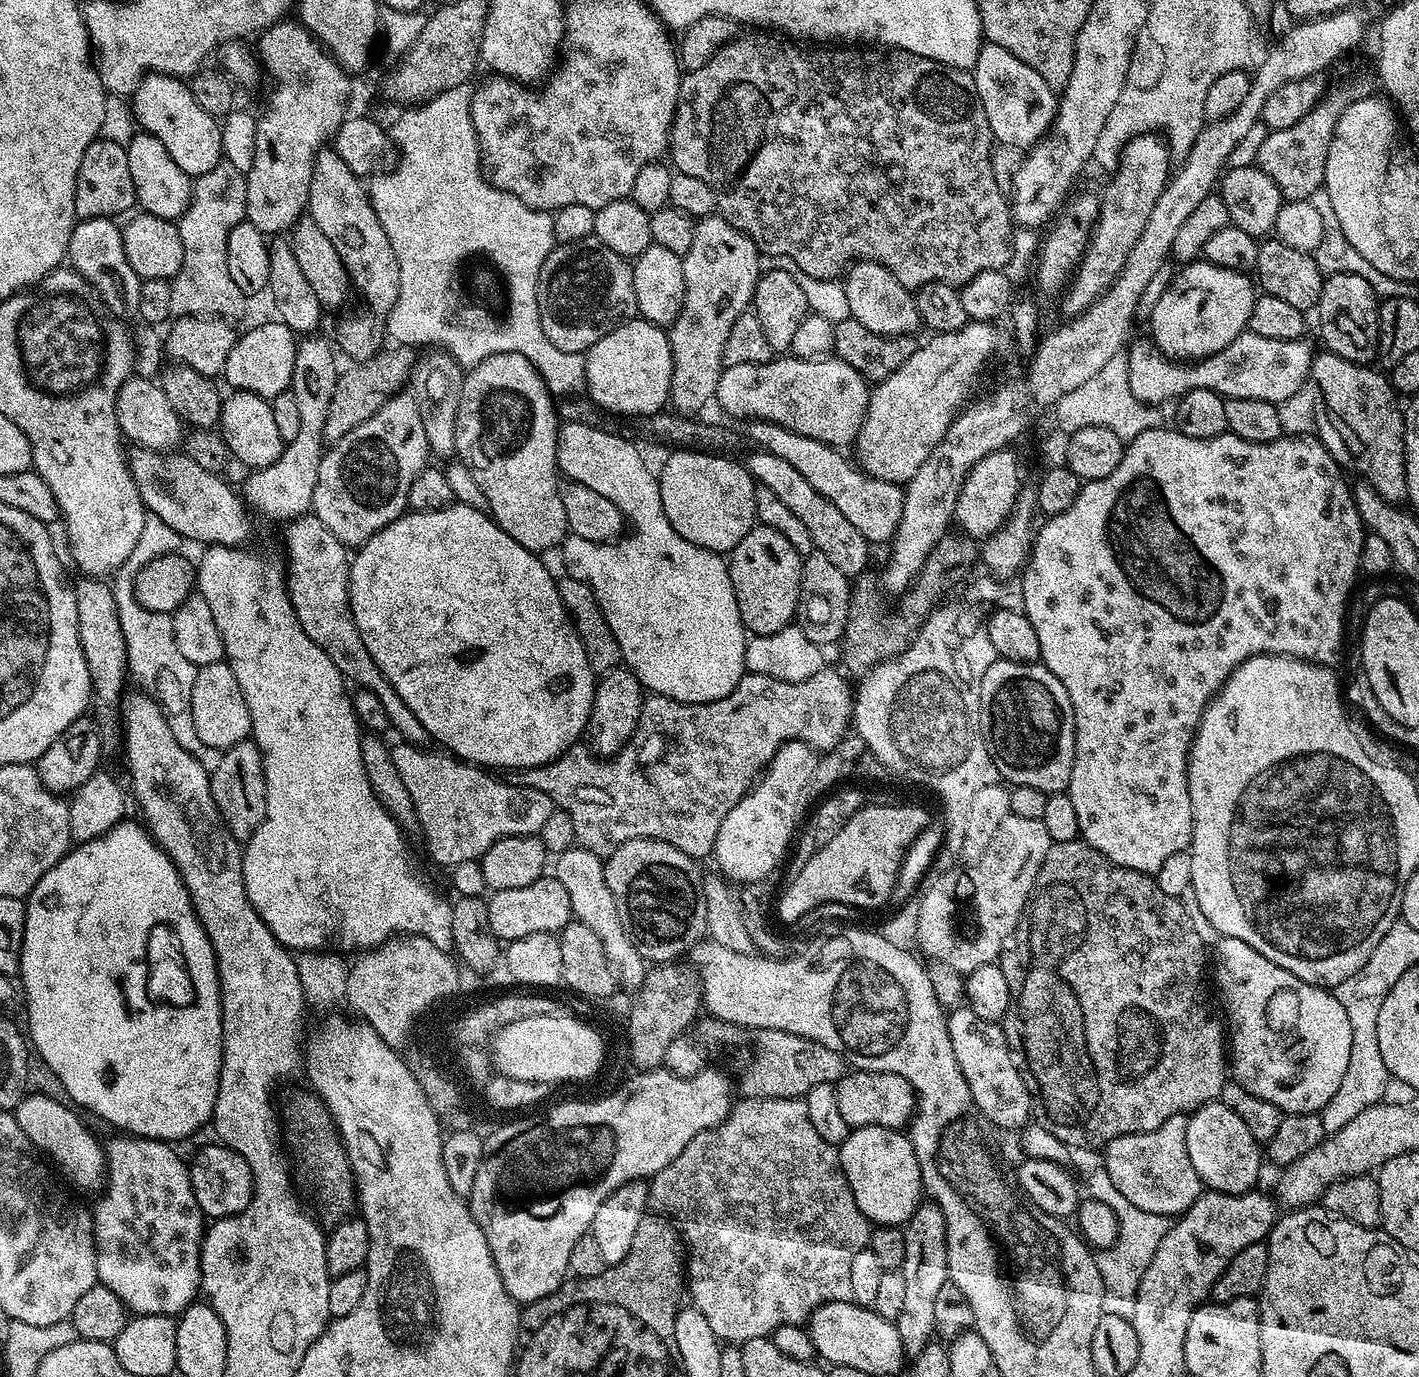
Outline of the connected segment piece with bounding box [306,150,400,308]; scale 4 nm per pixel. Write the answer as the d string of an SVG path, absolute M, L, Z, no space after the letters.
M321 150L316 153L316 165L310 182L306 212L316 223L318 230L322 230L322 234L326 234L326 238L330 238L330 242L334 242L334 250L338 250L340 256L348 256L348 261L344 264L352 264L352 268L348 272L356 272L353 280L360 280L355 291L357 293L368 292L368 297L363 300L365 305L384 308L388 300L396 300L392 297L392 284L400 284L400 279L398 278L398 258L392 249L392 240L388 237L383 220L380 219L379 214L374 210L372 201L368 198L361 177L354 175L350 166L346 166L346 162L342 162L342 158L338 158L335 150Z

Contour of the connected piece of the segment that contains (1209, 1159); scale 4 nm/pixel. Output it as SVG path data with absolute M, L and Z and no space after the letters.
M1219 1102L1203 1104L1188 1116L1186 1126L1186 1154L1198 1170L1201 1185L1214 1192L1229 1192L1235 1196L1242 1192L1251 1192L1257 1187L1256 1179L1260 1176L1261 1145L1246 1130L1242 1118L1234 1114Z

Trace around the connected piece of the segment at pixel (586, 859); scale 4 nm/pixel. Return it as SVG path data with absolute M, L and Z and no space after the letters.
M573 846L559 853L554 860L554 875L558 882L570 894L570 906L573 917L579 923L590 926L594 934L598 934L598 942L602 942L602 950L606 950L606 958L610 961L621 989L635 990L642 986L646 963L639 952L637 941L633 939L623 922L620 921L618 906L614 902L614 894L610 894L610 886L606 886L604 860L595 856L590 850Z

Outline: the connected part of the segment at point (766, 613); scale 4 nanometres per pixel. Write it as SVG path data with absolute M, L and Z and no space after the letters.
M757 523L727 553L728 573L734 586L734 598L738 602L738 614L745 629L752 636L774 634L789 627L796 619L796 603L800 601L800 566L802 557L799 552L770 526Z

